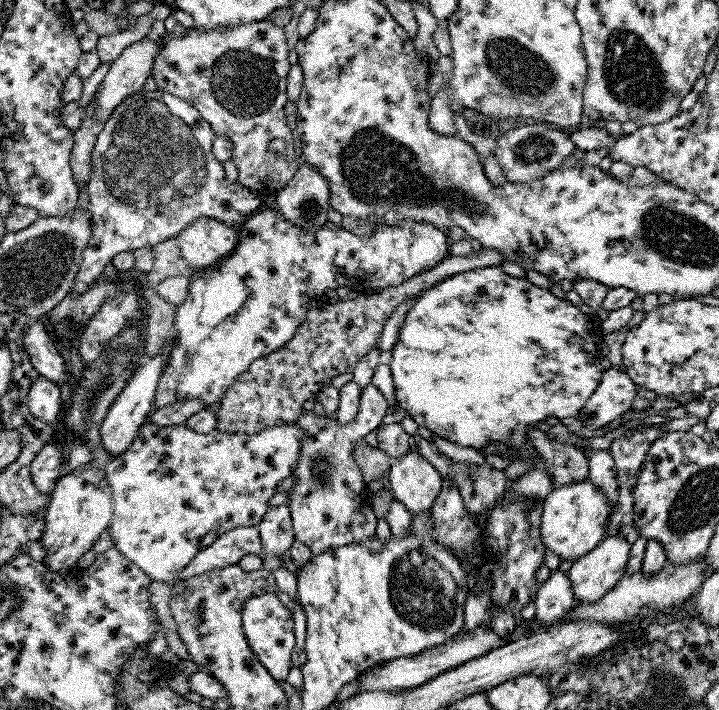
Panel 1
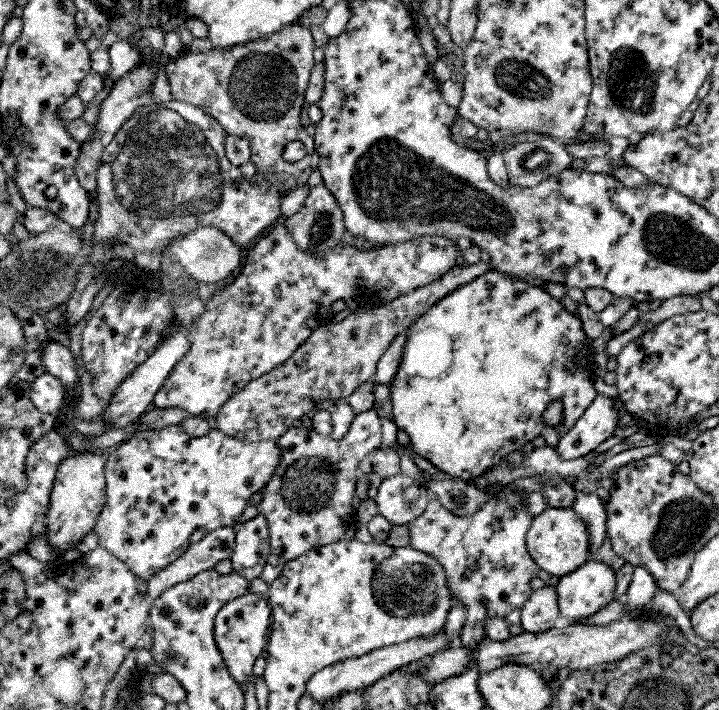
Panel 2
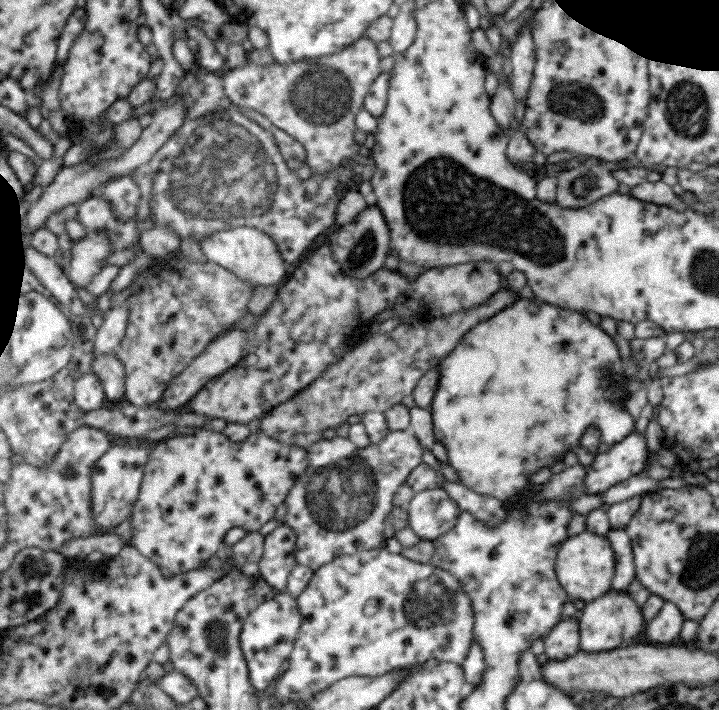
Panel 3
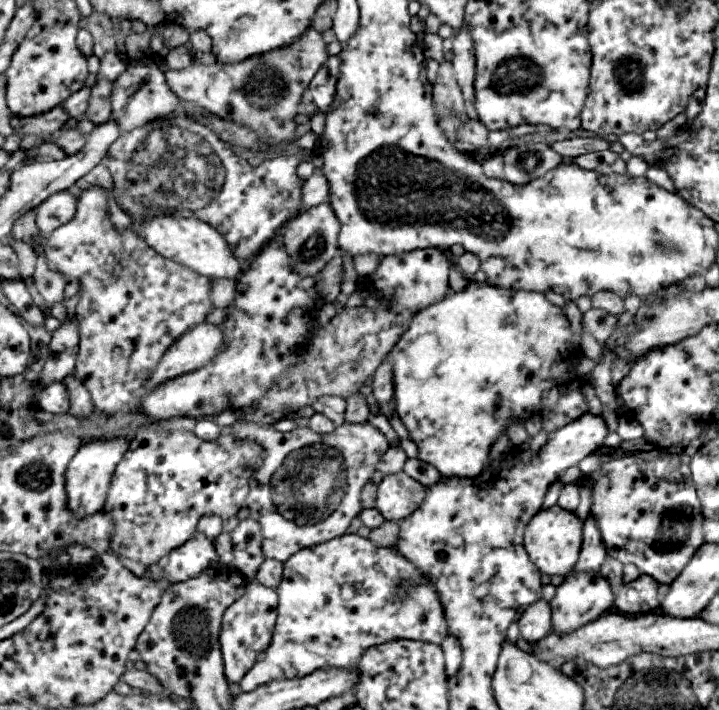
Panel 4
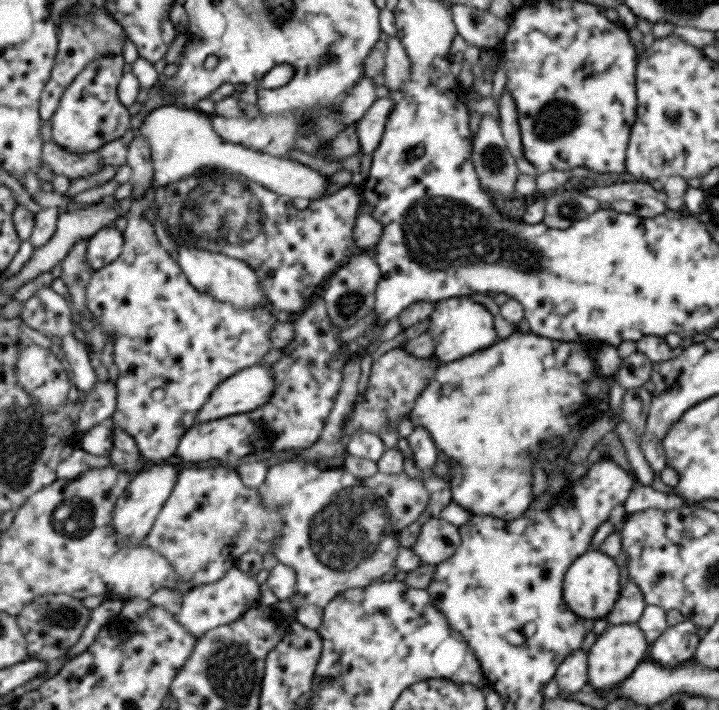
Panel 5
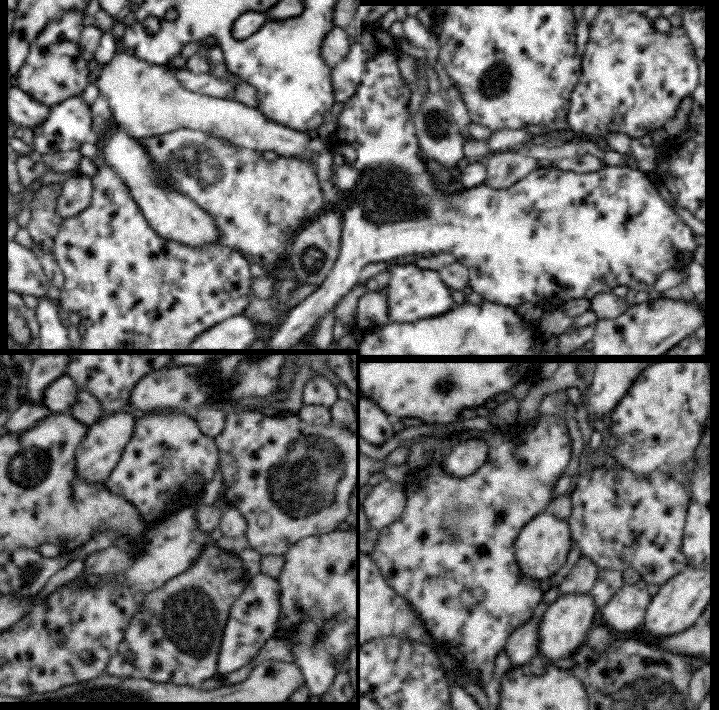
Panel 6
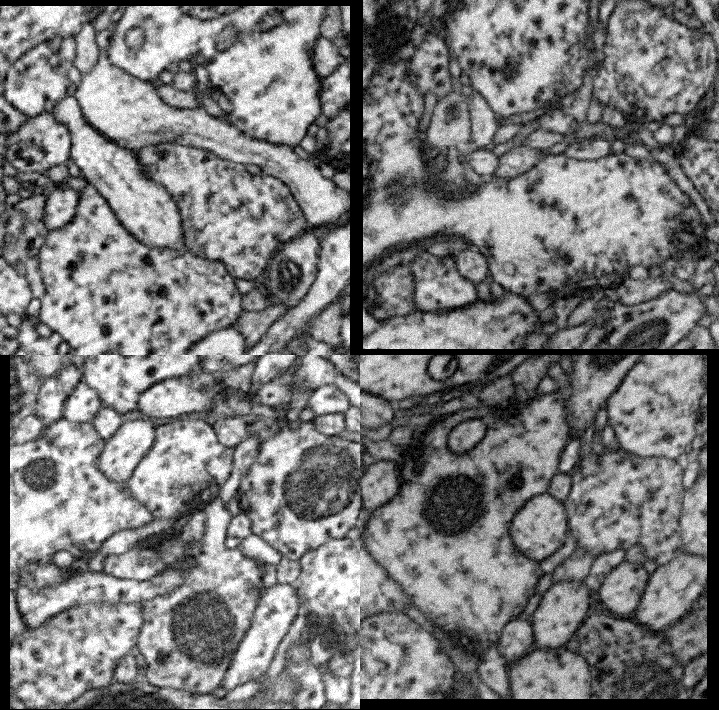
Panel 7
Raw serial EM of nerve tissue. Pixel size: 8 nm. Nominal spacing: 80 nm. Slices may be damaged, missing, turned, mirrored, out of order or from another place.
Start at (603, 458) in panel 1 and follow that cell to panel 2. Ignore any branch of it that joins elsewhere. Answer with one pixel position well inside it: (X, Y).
(589, 507)

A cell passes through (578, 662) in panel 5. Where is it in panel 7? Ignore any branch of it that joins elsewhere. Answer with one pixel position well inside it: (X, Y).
(515, 640)

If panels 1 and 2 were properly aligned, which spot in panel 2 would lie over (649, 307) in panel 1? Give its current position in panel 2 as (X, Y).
(647, 316)

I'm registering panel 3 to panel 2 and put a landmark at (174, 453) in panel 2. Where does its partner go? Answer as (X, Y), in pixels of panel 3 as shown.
(209, 456)

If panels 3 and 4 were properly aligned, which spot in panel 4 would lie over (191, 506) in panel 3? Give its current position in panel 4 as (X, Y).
(159, 504)

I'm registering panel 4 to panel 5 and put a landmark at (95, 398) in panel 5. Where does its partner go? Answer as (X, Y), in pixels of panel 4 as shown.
(54, 357)

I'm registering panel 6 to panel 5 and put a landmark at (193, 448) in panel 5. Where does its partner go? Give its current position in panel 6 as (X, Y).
(149, 397)

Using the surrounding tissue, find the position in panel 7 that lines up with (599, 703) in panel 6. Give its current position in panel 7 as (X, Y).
(596, 684)

